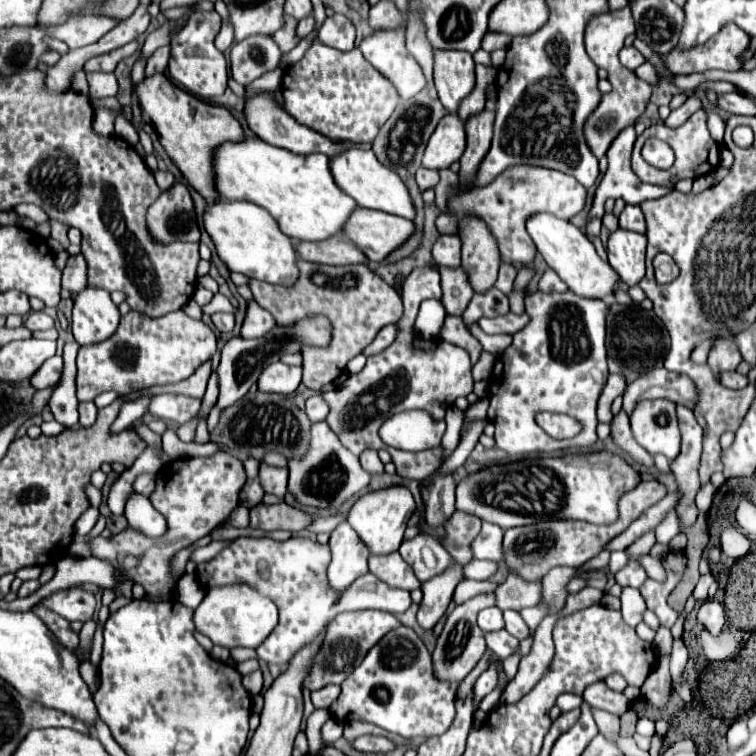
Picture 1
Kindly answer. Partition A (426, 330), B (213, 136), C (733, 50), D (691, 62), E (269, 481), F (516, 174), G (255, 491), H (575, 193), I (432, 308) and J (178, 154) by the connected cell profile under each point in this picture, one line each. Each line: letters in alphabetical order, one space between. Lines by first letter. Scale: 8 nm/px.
A I
B J
C D
E
F H
G

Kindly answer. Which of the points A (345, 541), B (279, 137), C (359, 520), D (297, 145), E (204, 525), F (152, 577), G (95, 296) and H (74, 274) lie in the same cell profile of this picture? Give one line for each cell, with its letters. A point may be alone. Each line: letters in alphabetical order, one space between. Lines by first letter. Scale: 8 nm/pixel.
A
B D
C
E F
G
H

